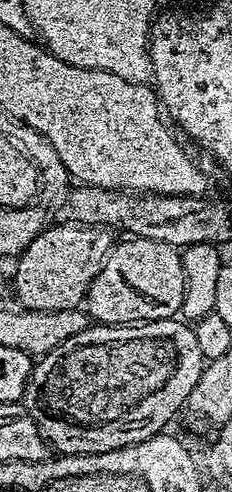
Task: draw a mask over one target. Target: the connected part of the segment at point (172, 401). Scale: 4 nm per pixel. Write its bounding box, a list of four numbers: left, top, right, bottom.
[21,317,205,455]

